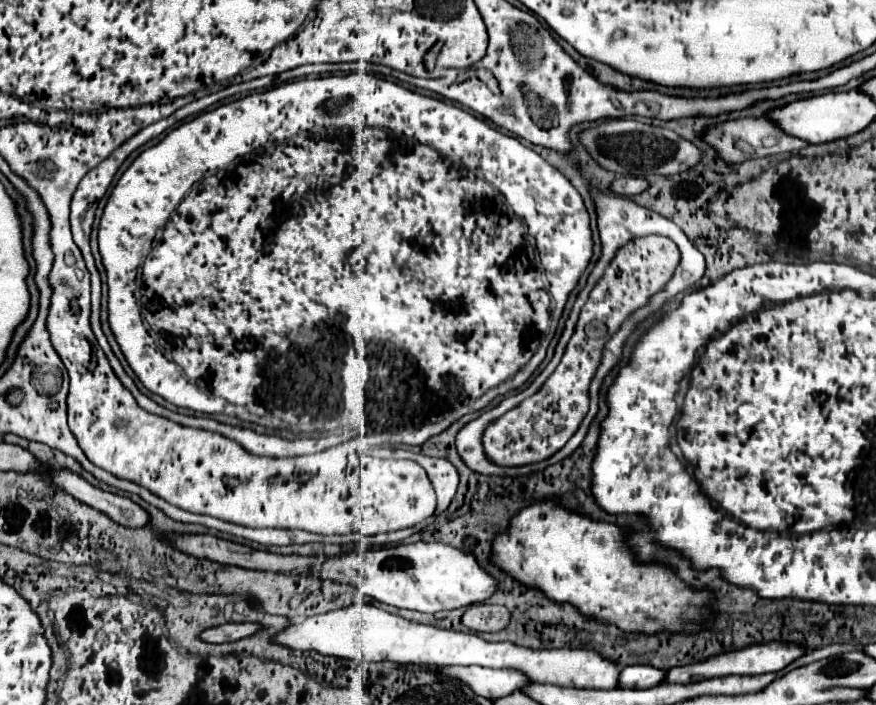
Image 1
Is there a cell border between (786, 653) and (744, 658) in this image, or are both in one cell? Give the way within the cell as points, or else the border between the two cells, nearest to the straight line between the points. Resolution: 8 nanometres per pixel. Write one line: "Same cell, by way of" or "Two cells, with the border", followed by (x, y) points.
Same cell, by way of (780, 653)

